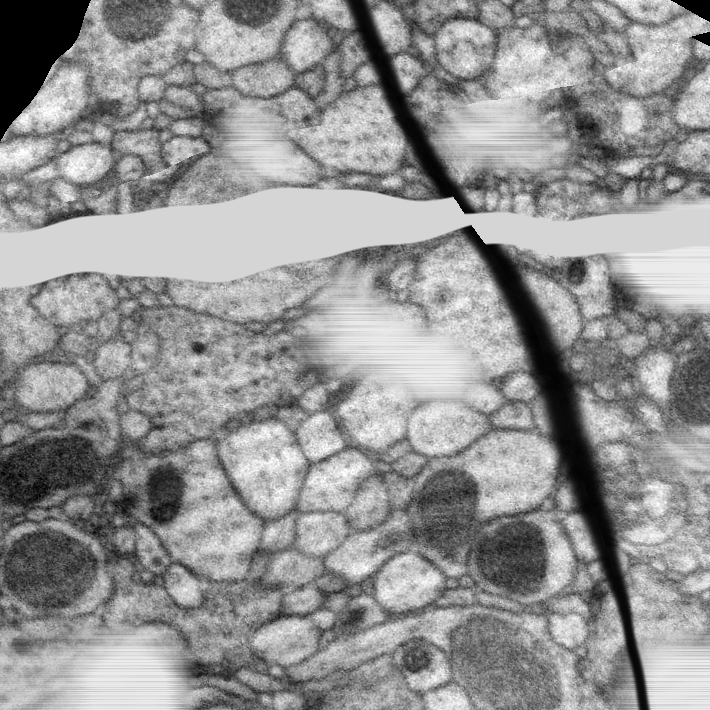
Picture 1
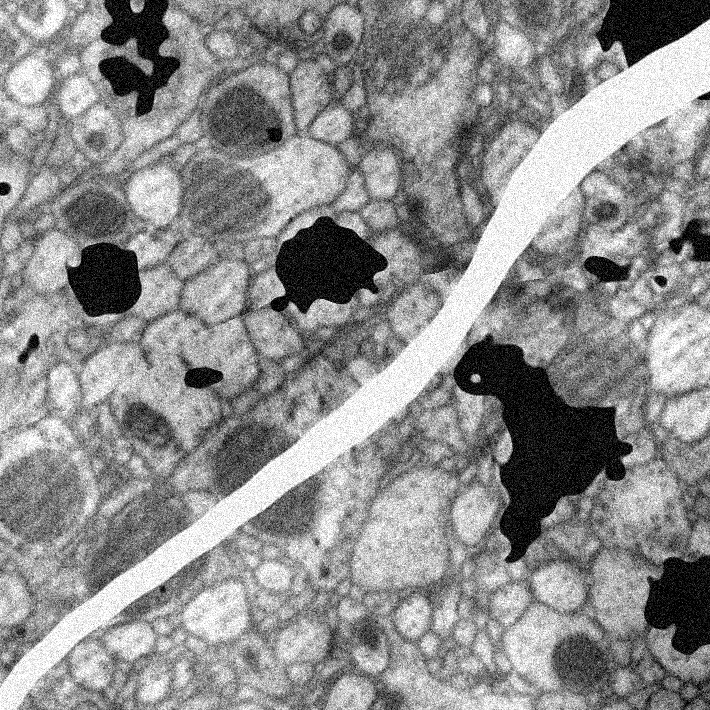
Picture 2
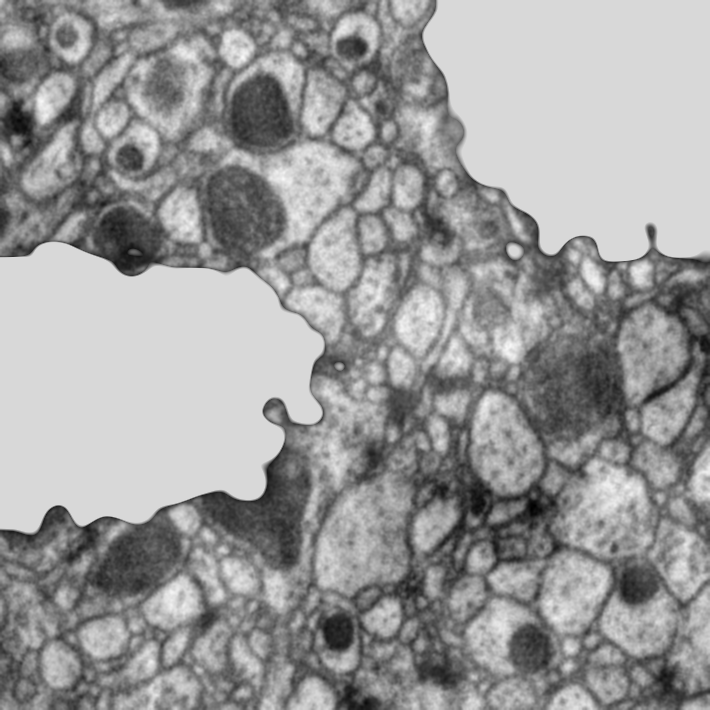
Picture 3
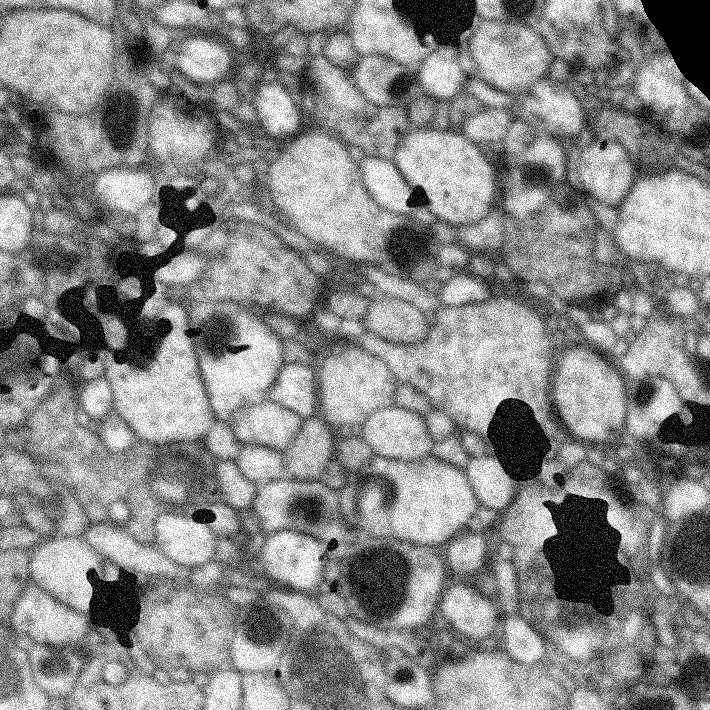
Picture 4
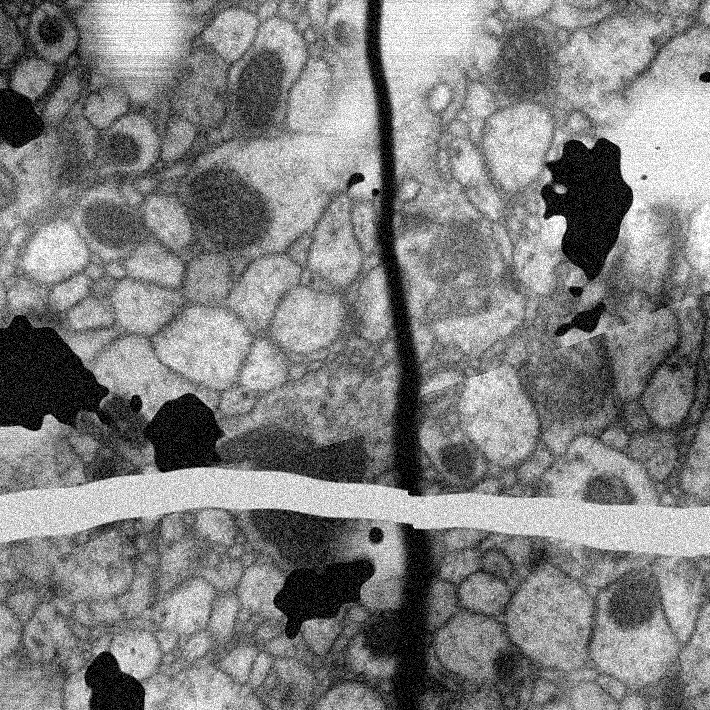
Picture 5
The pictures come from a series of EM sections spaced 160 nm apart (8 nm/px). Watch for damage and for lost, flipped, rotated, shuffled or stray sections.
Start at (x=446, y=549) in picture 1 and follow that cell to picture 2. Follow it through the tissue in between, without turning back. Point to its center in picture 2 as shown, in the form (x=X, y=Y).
(x=242, y=198)

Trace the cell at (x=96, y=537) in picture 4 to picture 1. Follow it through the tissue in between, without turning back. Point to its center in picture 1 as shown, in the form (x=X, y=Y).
(x=523, y=683)

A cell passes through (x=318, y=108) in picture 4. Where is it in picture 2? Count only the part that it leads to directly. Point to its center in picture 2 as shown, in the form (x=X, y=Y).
(x=493, y=569)

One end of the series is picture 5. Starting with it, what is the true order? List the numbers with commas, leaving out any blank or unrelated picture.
5, 3, 2, 1, 4

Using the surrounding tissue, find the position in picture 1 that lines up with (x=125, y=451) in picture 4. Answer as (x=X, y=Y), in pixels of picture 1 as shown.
(x=205, y=588)

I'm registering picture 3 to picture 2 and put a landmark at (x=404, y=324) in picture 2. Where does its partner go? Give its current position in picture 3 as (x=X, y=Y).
(x=402, y=344)

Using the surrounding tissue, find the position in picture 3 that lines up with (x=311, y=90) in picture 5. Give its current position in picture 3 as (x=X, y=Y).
(x=310, y=105)

